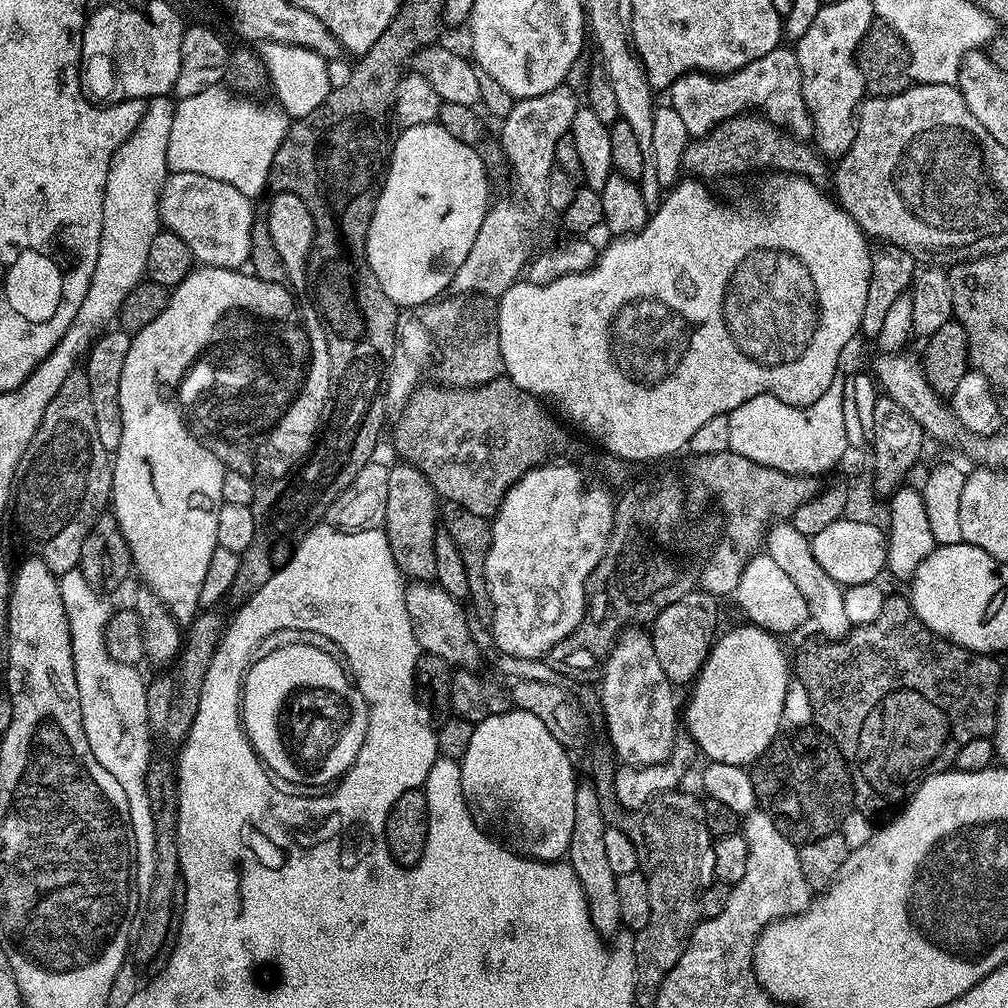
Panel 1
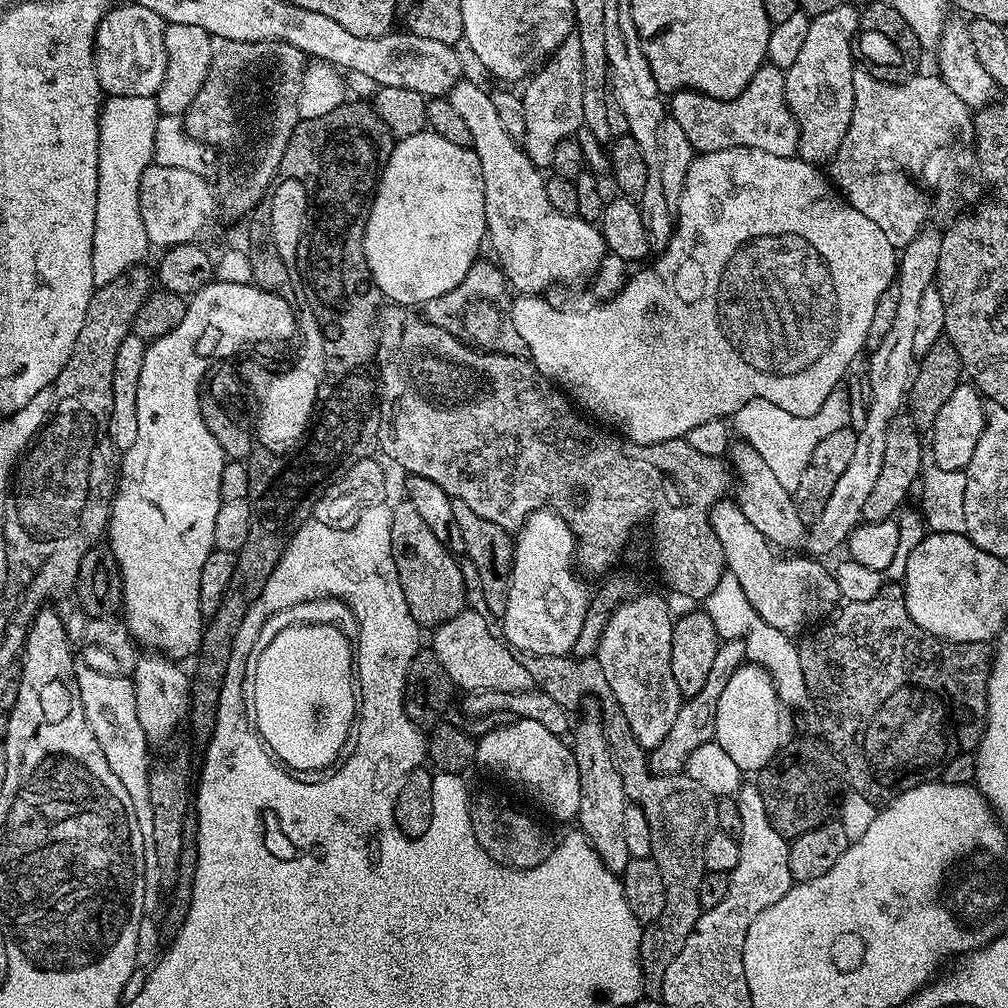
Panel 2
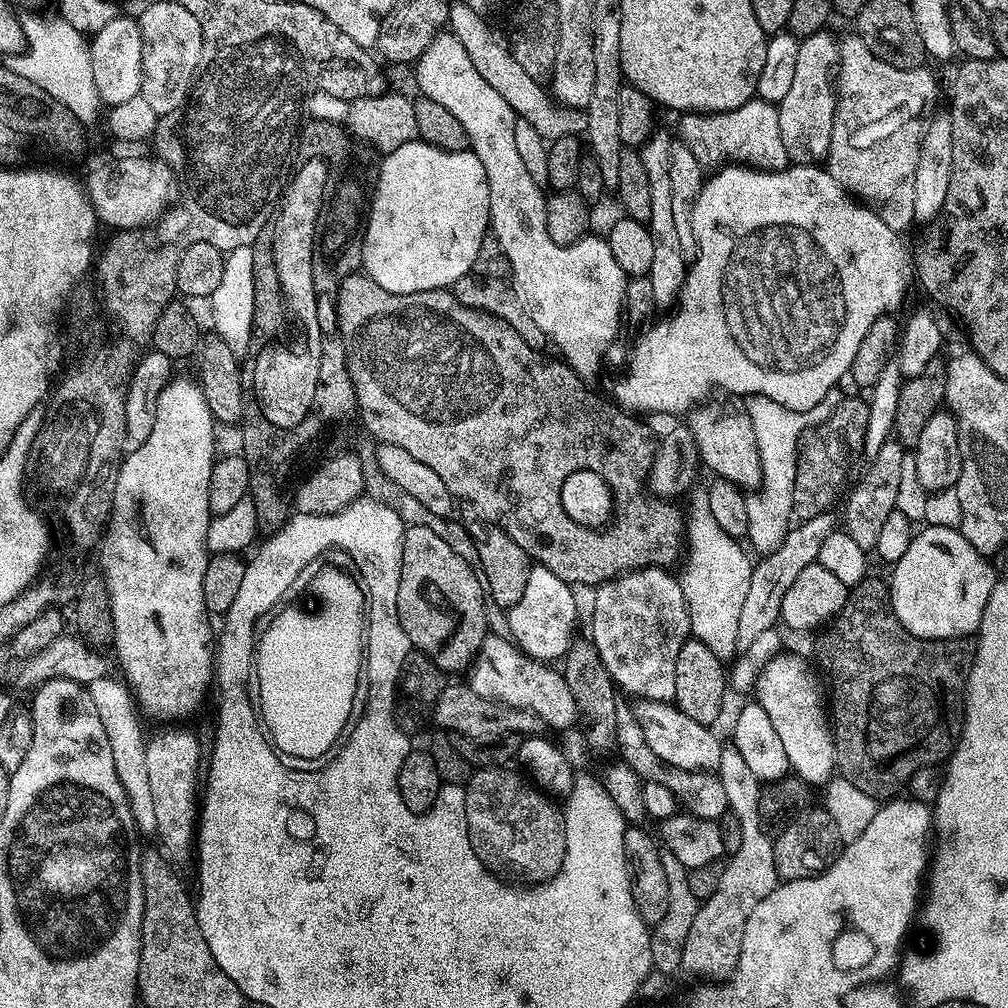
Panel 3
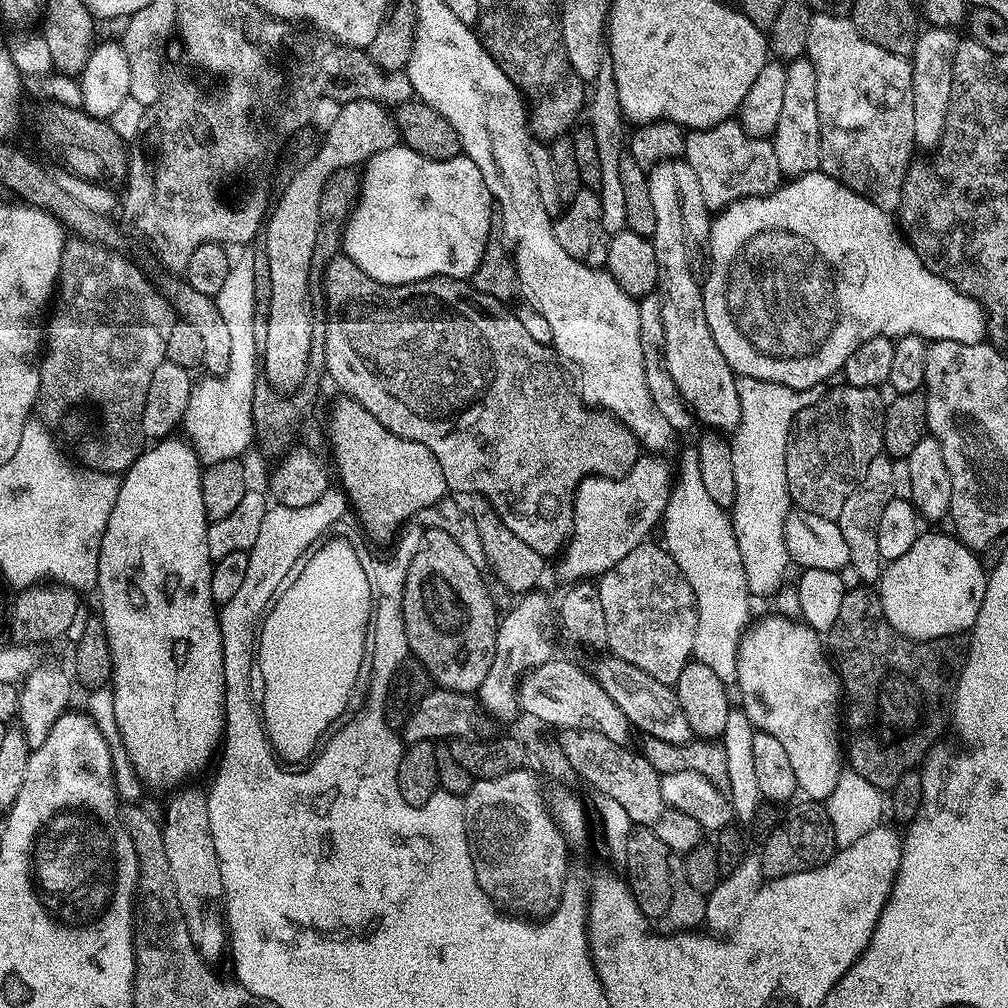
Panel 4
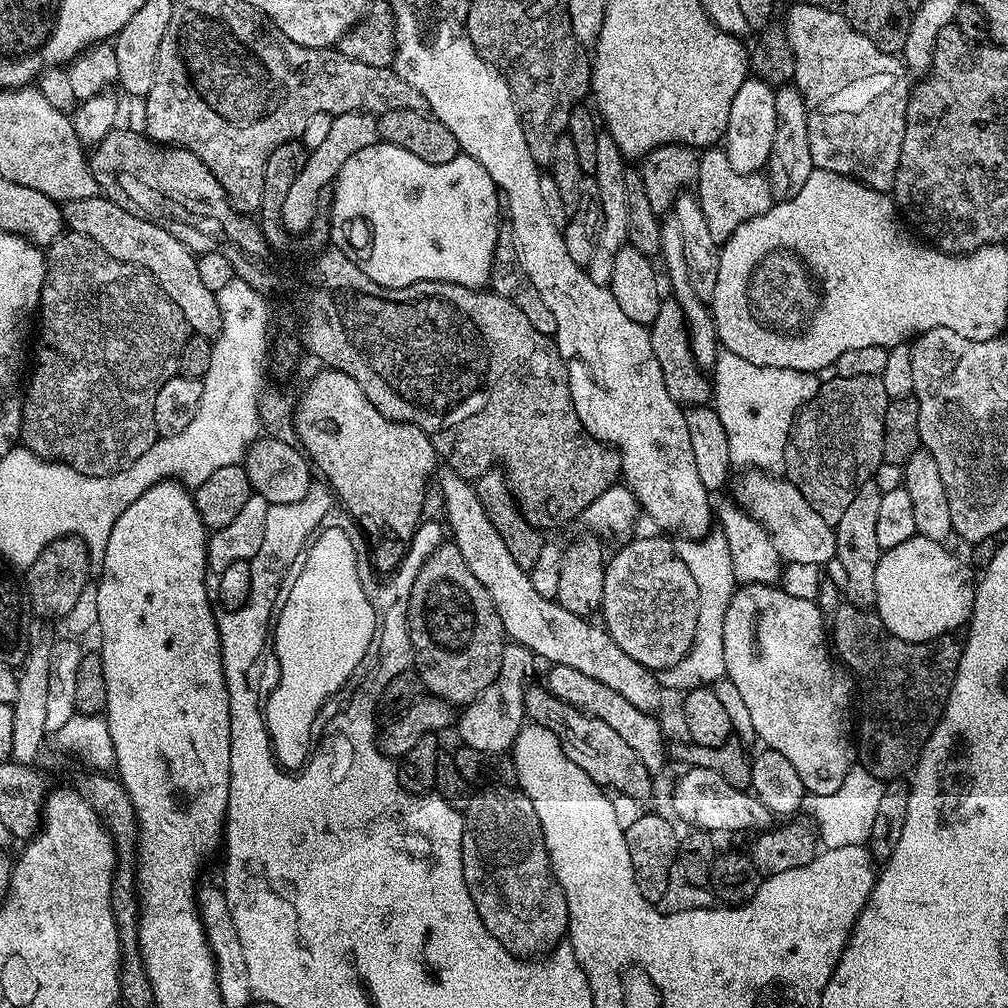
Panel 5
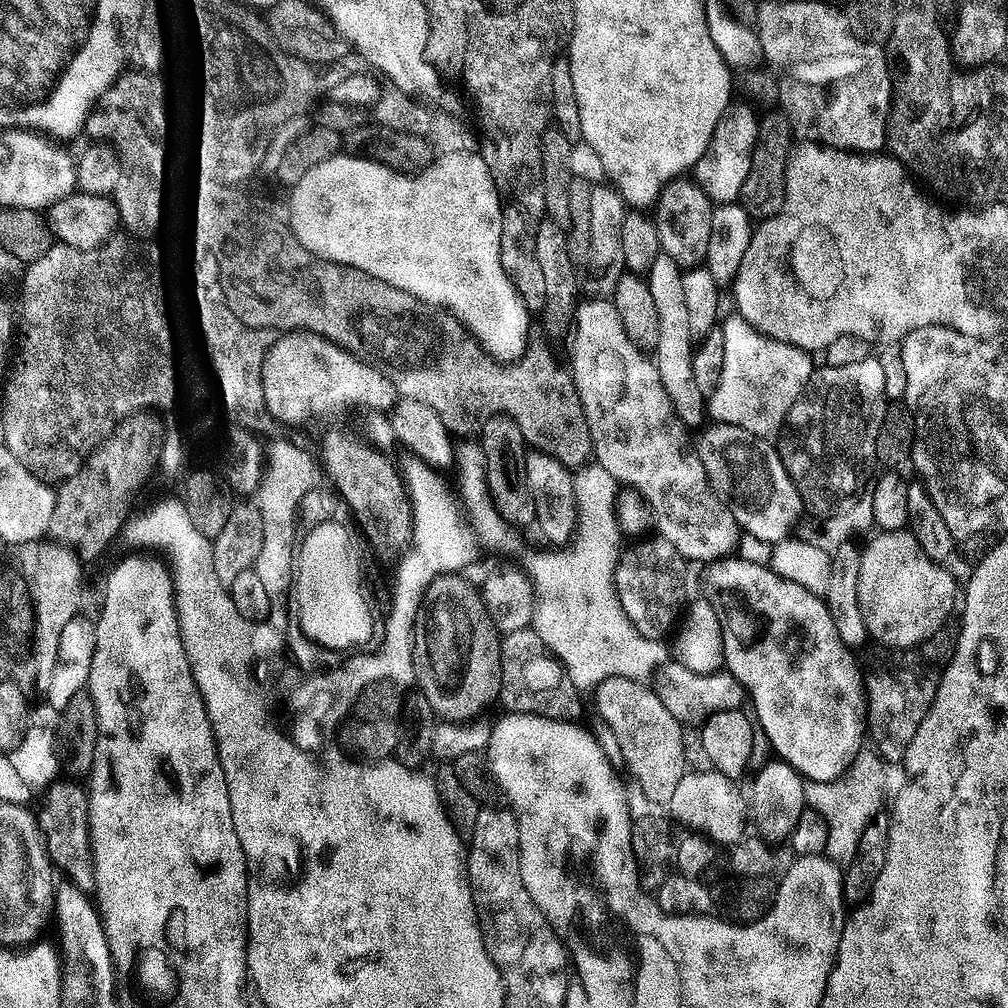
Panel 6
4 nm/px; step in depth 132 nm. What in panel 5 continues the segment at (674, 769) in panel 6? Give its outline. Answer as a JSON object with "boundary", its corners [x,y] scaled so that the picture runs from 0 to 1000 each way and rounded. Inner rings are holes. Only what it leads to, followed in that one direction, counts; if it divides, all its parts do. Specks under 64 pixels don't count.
{"boundary":[[[549,659],[543,665],[544,679],[548,682],[545,683],[547,689],[554,690],[576,706],[592,710],[597,716],[601,716],[601,720],[606,720],[618,732],[621,740],[625,740],[625,744],[633,748],[637,760],[641,760],[644,767],[651,768],[659,758],[659,750],[661,754],[661,738],[659,742],[659,726],[648,707],[633,704],[633,700],[629,700],[617,688],[613,688],[613,685],[605,685],[605,681],[599,681],[597,677],[577,669],[577,665],[568,665],[565,661],[557,659]]]}

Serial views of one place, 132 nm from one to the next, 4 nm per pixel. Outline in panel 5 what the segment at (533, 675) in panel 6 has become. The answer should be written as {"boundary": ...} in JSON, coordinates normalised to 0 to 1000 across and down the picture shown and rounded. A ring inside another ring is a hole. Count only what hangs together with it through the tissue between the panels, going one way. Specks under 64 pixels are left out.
{"boundary":[[[547,688],[521,689],[520,708],[525,715],[542,720],[542,724],[550,727],[560,739],[563,749],[567,751],[567,755],[577,760],[577,764],[581,764],[581,768],[585,768],[585,772],[596,782],[616,790],[640,792],[639,790],[646,788],[647,778],[643,775],[645,773],[643,762],[637,760],[633,748],[629,748],[629,744],[621,740],[618,732],[592,710],[576,706],[563,695]]]}

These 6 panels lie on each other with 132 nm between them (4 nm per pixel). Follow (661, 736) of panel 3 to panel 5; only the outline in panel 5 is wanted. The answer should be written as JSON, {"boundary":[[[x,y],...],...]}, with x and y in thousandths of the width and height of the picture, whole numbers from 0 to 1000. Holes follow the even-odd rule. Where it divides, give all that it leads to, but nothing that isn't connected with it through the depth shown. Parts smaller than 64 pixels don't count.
{"boundary":[[[451,466],[440,467],[444,468],[436,469],[437,488],[440,491],[444,520],[448,523],[447,535],[454,546],[458,546],[458,554],[462,554],[462,562],[466,562],[470,573],[482,581],[482,589],[486,589],[494,605],[494,613],[498,613],[501,632],[522,641],[529,652],[536,654],[537,651],[544,655],[545,660],[557,659],[568,665],[577,665],[577,669],[605,681],[605,685],[613,685],[613,688],[633,700],[633,704],[654,707],[660,688],[652,672],[611,640],[599,621],[586,619],[586,614],[569,609],[552,598],[551,594],[534,589],[525,568],[510,558],[506,546],[502,546],[502,538],[498,538],[498,530],[490,526],[490,518],[486,518],[469,477],[454,471]]]}

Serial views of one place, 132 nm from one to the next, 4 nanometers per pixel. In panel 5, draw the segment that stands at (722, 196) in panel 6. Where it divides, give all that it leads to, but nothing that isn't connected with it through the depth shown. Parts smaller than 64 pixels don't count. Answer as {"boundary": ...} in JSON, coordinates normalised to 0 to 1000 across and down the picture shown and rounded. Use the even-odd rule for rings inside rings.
{"boundary":[[[753,77],[739,79],[732,93],[728,93],[724,117],[716,138],[720,157],[724,157],[724,165],[736,173],[754,171],[762,162],[764,149],[768,149],[768,133],[771,129],[770,87]]]}

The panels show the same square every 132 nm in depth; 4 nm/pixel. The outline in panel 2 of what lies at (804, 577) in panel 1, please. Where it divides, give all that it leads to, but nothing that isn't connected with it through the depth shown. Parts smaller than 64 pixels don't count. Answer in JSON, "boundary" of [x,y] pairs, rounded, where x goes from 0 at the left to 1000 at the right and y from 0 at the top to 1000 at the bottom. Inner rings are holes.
{"boundary":[[[730,438],[722,444],[720,456],[729,479],[734,479],[734,485],[728,488],[728,495],[734,501],[736,510],[740,510],[740,515],[748,521],[748,526],[760,533],[763,541],[771,545],[786,544],[793,536],[795,539],[800,532],[800,522],[796,514],[792,514],[787,489],[782,488],[780,482],[773,480],[772,473],[764,467],[764,462],[760,462],[756,450],[752,450],[748,442]]]}

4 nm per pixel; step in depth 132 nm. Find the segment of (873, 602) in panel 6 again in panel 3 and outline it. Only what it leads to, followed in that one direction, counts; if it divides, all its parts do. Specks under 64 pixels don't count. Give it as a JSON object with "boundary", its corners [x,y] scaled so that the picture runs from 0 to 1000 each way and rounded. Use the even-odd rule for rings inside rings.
{"boundary":[[[938,521],[912,525],[884,567],[884,601],[889,611],[903,629],[920,635],[946,635],[971,628],[978,597],[990,574],[985,557],[966,546],[951,523]]]}

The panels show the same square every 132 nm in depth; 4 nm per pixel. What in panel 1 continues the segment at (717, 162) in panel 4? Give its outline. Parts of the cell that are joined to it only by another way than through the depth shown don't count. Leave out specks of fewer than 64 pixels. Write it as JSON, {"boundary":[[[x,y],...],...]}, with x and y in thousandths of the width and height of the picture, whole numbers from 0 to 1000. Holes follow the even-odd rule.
{"boundary":[[[775,46],[764,50],[756,58],[744,62],[731,71],[703,73],[701,71],[682,71],[672,77],[662,88],[665,106],[677,117],[684,136],[693,137],[708,123],[733,112],[735,109],[749,109],[757,113],[773,127],[781,130],[789,139],[806,139],[806,118],[794,88],[794,70],[789,51]]]}

